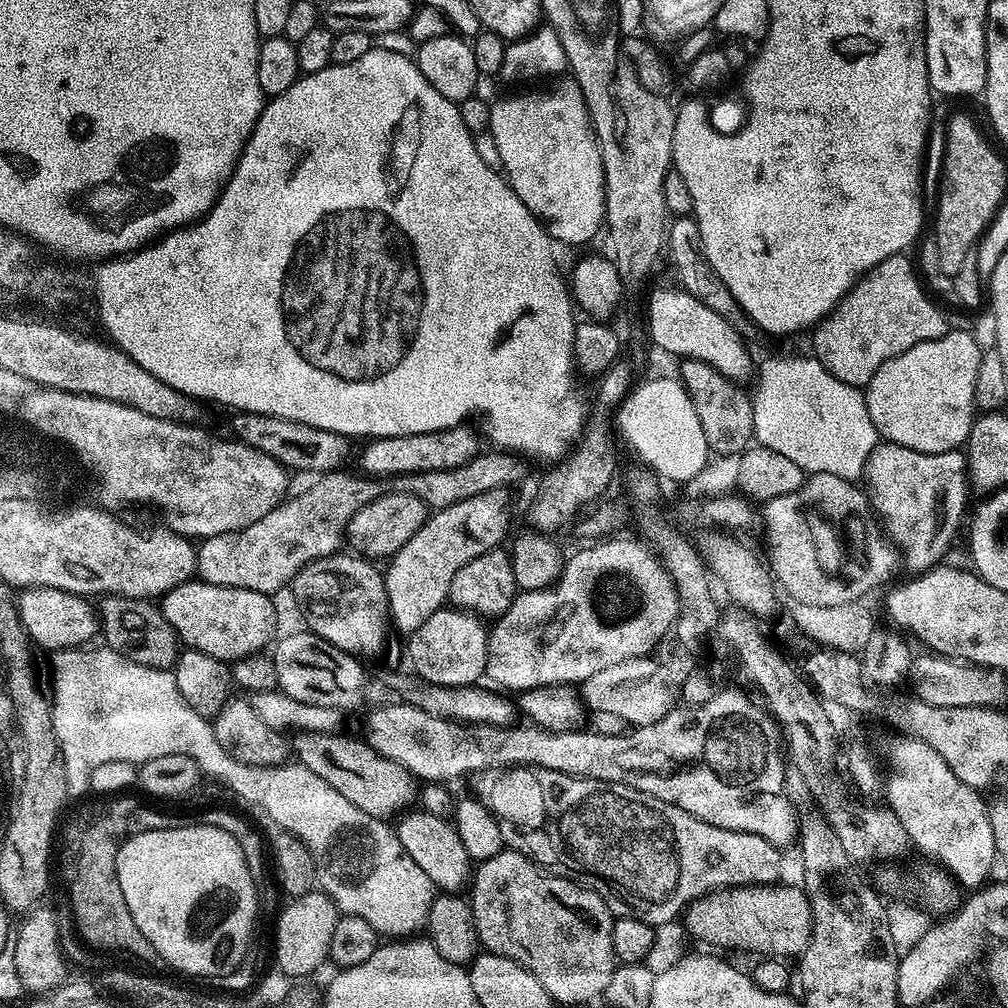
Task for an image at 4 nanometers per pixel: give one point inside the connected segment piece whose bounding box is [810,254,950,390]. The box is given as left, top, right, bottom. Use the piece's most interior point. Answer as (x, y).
(886, 311)

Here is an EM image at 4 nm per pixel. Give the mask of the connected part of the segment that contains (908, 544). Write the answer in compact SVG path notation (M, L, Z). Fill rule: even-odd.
M878 442L866 458L862 484L887 539L898 549L902 568L912 572L908 574L923 574L937 567L960 528L968 504L970 481L965 453L926 454Z

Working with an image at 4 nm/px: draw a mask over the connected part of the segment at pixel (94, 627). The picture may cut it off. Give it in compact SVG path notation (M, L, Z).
M26 588L19 593L20 617L37 649L76 650L98 632L98 612L85 597L57 588Z

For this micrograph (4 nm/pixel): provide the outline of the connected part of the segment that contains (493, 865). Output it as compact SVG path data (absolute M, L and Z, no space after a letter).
M511 850L479 861L470 880L471 888L475 939L481 940L487 951L495 956L510 958L530 970L530 974L534 974L534 978L546 986L546 994L550 994L557 1005L588 1004L603 997L618 961L612 945L614 917L598 894L583 888L581 884L575 884L573 880L567 880L565 876L554 876L541 870L529 857Z

